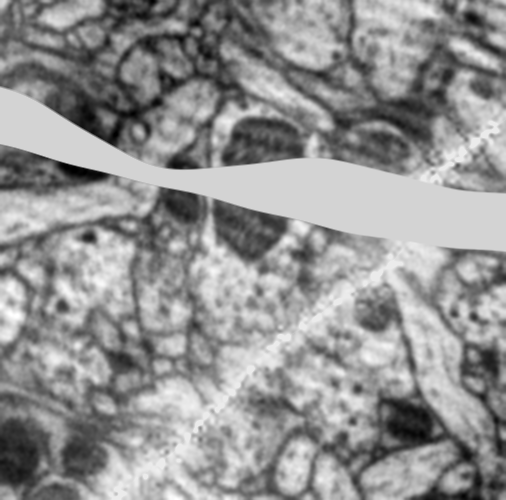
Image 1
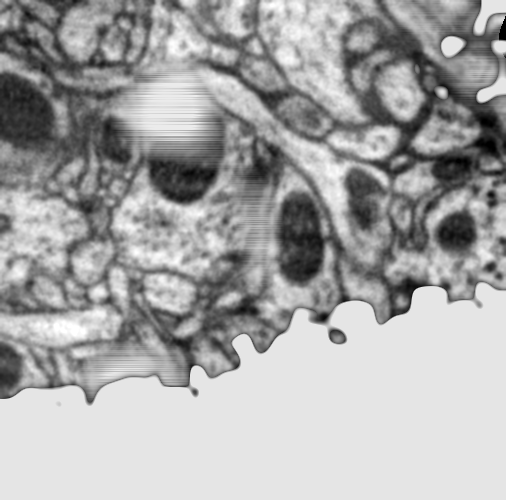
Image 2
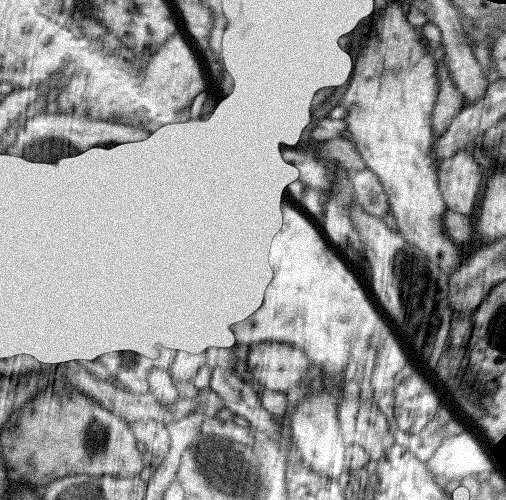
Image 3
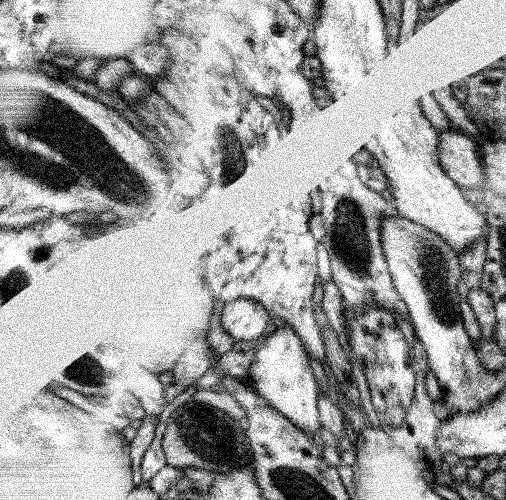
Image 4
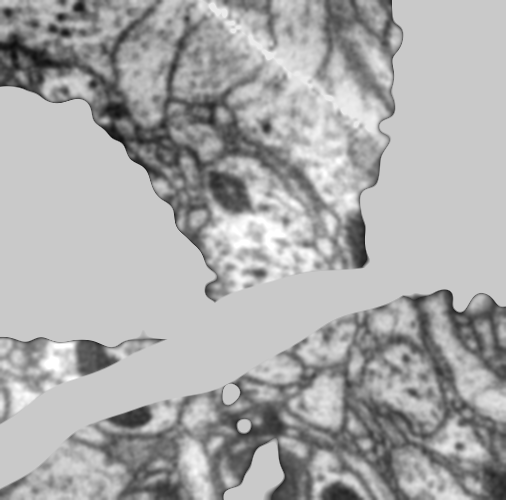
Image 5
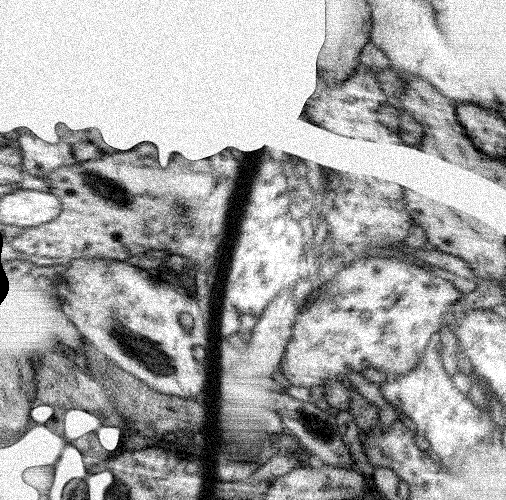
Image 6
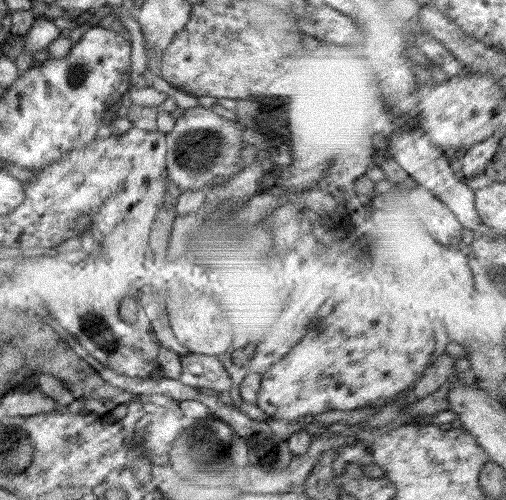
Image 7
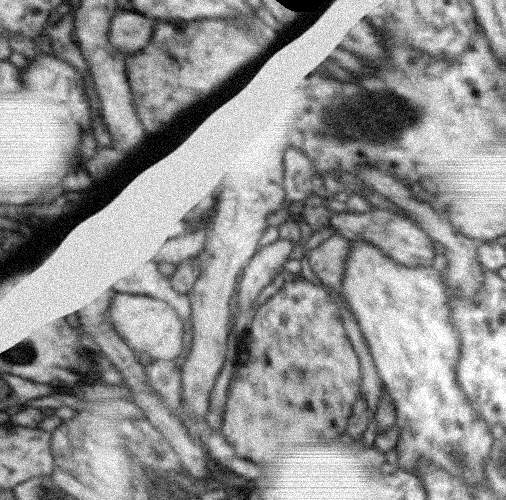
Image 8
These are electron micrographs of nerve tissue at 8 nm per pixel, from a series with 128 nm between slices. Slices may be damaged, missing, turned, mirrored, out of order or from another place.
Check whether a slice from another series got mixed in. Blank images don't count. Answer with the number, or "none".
none

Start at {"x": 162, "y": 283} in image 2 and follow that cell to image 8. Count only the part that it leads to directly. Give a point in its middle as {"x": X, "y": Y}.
{"x": 148, "y": 324}

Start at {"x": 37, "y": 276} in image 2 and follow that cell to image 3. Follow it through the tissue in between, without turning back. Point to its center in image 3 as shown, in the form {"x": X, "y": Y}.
{"x": 160, "y": 382}

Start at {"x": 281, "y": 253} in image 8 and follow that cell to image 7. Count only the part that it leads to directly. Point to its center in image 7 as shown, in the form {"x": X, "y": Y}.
{"x": 285, "y": 334}

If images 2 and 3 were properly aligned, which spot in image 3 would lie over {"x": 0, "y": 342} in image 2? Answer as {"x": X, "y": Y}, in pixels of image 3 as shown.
{"x": 109, "y": 423}

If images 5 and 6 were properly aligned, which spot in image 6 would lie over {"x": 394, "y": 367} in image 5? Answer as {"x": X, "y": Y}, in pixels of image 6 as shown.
{"x": 362, "y": 308}

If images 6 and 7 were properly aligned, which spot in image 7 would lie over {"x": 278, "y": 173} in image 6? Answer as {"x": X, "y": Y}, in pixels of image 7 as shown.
{"x": 262, "y": 198}

